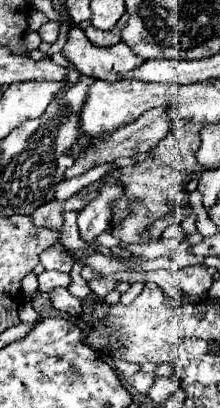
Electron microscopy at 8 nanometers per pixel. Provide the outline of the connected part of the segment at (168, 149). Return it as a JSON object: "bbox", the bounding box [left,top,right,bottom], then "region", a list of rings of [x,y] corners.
{"bbox":[112,124,202,242],"region":[[[202,124],[172,130],[162,142],[152,148],[154,158],[138,162],[136,166],[122,168],[121,181],[125,184],[124,192],[136,198],[138,202],[132,204],[132,214],[118,228],[112,228],[112,234],[118,236],[120,242],[148,242],[148,238],[144,236],[146,228],[150,228],[154,220],[166,216],[174,206],[186,200],[188,192],[184,192],[184,186],[190,180],[190,174],[198,170],[198,162],[194,156],[200,148],[200,130]]]}

